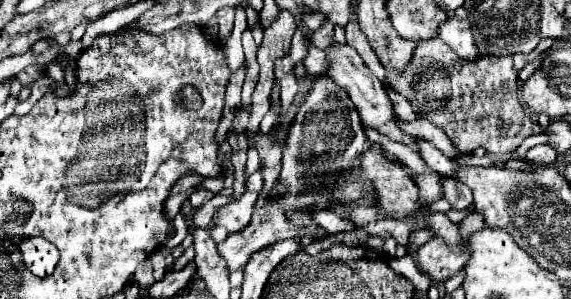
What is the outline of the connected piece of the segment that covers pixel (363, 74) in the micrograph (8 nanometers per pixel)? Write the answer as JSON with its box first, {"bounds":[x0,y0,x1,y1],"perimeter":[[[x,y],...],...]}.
{"bounds":[325,38,419,152],"perimeter":[[[331,38],[331,44],[329,48],[325,50],[325,56],[329,60],[329,68],[327,68],[327,74],[341,86],[349,92],[349,98],[353,100],[353,104],[357,106],[359,114],[361,114],[361,120],[367,128],[373,128],[377,130],[379,134],[391,138],[391,140],[397,140],[397,142],[403,142],[407,144],[413,152],[419,152],[419,146],[417,146],[417,140],[407,134],[399,122],[395,120],[395,108],[393,108],[393,102],[385,90],[385,86],[381,84],[381,80],[377,76],[371,74],[371,70],[365,66],[365,62],[361,60],[361,56],[357,54],[355,48],[351,48],[349,44],[339,44],[335,38]]]}

